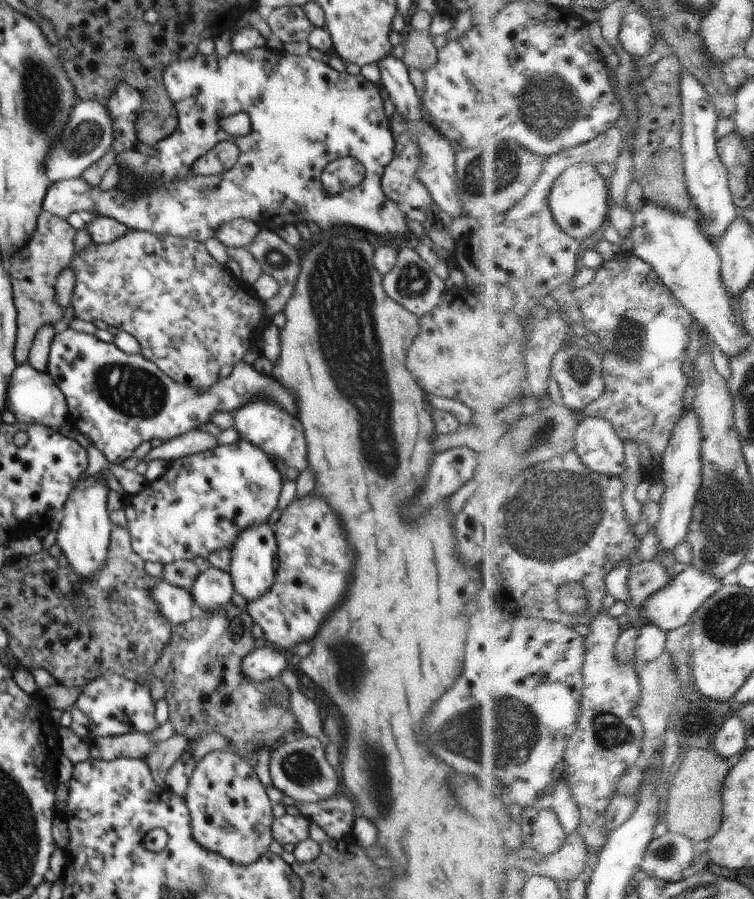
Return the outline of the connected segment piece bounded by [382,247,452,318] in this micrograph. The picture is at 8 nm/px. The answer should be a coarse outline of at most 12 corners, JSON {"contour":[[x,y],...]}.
{"contour":[[401,247],[384,276],[386,294],[418,318],[434,310],[443,281]]}

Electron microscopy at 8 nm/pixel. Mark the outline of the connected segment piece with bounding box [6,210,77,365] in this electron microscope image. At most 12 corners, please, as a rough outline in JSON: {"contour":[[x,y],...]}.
{"contour":[[42,210],[24,250],[6,264],[17,310],[14,358],[56,324],[58,275],[75,255],[74,229]]}

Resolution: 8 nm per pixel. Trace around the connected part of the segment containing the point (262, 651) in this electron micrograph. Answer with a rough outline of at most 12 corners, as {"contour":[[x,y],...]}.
{"contour":[[257,643],[241,662],[246,679],[278,680],[284,651]]}

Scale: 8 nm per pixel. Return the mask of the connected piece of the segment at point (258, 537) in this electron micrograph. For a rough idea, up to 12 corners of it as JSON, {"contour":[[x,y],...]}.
{"contour":[[256,523],[231,546],[229,573],[247,601],[274,584],[274,528]]}

